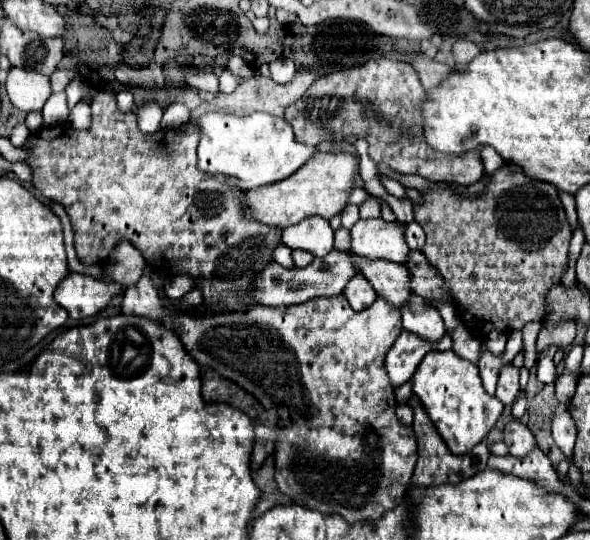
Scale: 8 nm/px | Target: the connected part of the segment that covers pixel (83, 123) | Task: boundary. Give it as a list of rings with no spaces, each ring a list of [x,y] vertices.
[[[80,101],[72,111],[70,111],[70,117],[68,117],[68,123],[74,127],[74,129],[88,129],[90,127],[90,103],[86,101]]]

